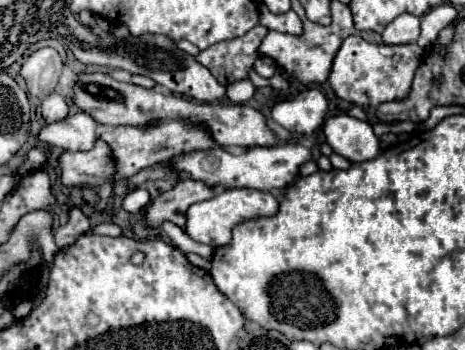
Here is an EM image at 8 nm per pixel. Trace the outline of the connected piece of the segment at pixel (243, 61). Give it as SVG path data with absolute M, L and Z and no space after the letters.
M256 25L242 37L210 45L210 49L200 51L198 61L202 61L202 65L206 65L210 73L218 79L218 83L224 87L234 81L248 79L254 61L260 57L258 47L262 43L262 33L266 37L268 29Z

